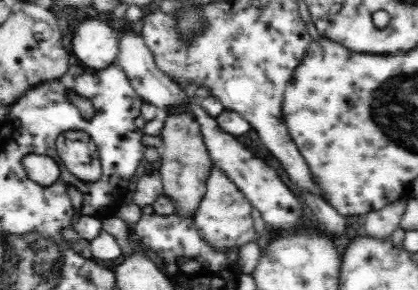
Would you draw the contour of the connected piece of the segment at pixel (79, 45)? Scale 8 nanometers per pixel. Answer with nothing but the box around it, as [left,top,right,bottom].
[67,18,118,68]

